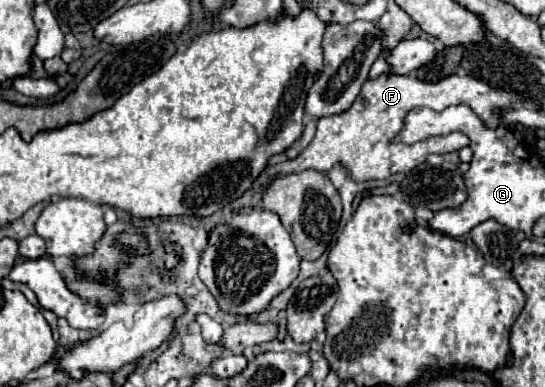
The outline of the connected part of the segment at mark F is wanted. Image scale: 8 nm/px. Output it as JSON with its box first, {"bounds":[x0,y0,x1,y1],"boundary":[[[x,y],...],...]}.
{"bounds":[234,74,522,208],"boundary":[[[382,74],[376,80],[368,80],[358,94],[356,102],[350,106],[350,110],[342,112],[340,116],[326,116],[318,120],[318,130],[314,140],[294,158],[288,162],[280,164],[268,164],[266,170],[254,180],[252,188],[242,194],[234,202],[234,208],[248,208],[260,204],[260,198],[266,190],[268,178],[274,174],[290,174],[290,172],[302,172],[308,168],[316,168],[318,172],[328,172],[336,164],[344,164],[352,178],[356,182],[366,182],[366,180],[386,180],[388,176],[396,172],[410,172],[416,168],[420,162],[426,160],[428,154],[446,154],[460,150],[470,144],[470,138],[462,132],[450,132],[446,136],[432,136],[416,144],[402,144],[394,142],[394,136],[402,132],[402,122],[410,110],[416,108],[432,108],[436,112],[442,112],[446,106],[452,104],[466,104],[486,122],[486,126],[494,128],[502,124],[502,110],[514,106],[520,102],[522,96],[518,92],[510,92],[504,88],[492,88],[480,78],[474,78],[470,74],[458,76],[450,74],[438,82],[424,82],[418,78],[410,76],[394,76],[394,74]]]}

